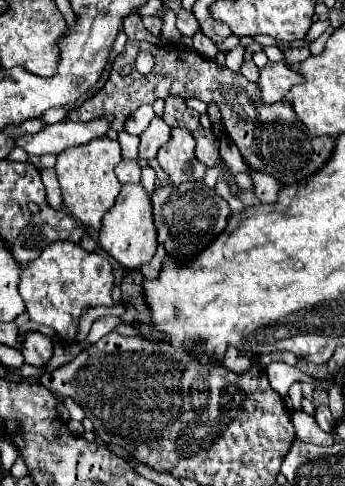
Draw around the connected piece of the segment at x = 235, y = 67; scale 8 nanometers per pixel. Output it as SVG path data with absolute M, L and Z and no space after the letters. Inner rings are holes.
M237 46L237 48L229 50L229 52L227 52L227 60L225 60L227 68L231 68L233 72L239 72L239 66L243 64L243 52L245 52L243 46Z

